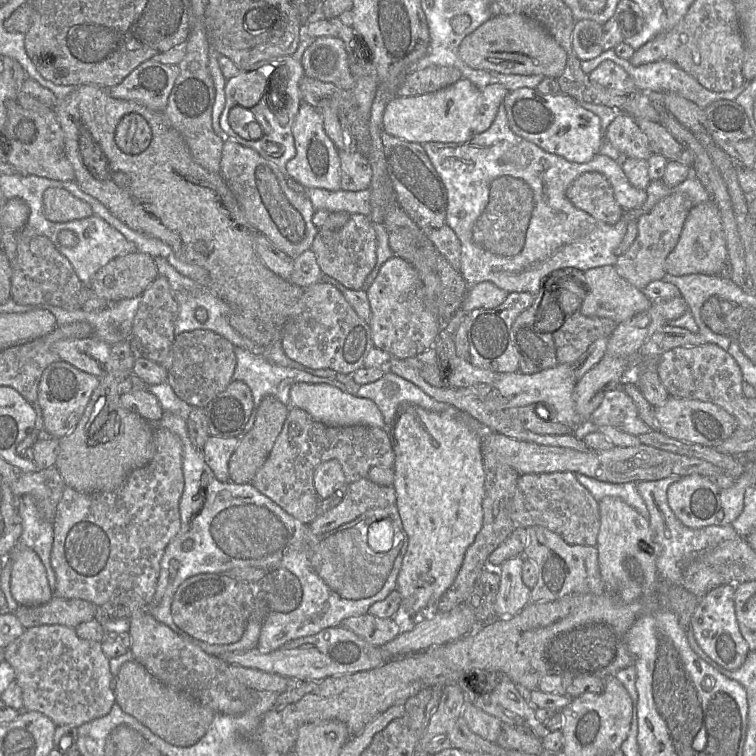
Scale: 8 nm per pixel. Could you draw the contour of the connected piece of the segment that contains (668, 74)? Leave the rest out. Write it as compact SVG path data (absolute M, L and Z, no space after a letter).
M614 49L604 50L601 54L599 54L597 57L591 60L581 61L581 68L583 72L585 72L588 75L604 60L611 60L620 67L622 67L632 78L639 91L656 91L656 92L664 92L664 93L674 92L694 102L702 109L705 109L712 102L720 99L735 100L745 87L745 84L743 84L730 91L725 91L725 92L711 91L703 87L694 77L692 77L690 74L688 74L680 67L678 67L676 64L670 61L658 60L640 66L634 66L630 63L629 60L618 57L614 52Z

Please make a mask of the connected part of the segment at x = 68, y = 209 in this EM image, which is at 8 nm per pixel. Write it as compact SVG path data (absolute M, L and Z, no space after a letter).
M62 188L46 189L42 202L44 216L52 222L69 222L94 215L88 203Z

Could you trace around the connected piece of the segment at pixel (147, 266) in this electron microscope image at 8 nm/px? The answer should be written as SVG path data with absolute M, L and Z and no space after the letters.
M133 252L119 256L102 267L87 287L99 298L117 302L142 295L158 275L152 256Z

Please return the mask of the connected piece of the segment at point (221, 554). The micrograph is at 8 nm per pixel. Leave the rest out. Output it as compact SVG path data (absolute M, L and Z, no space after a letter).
M163 412L158 424L179 437L183 447L184 476L184 489L179 503L180 530L164 550L156 592L148 605L149 612L158 622L178 634L179 627L172 619L171 606L177 589L187 578L204 573L224 574L234 568L256 567L269 571L285 568L297 576L304 590L304 598L298 601L297 609L291 613L268 613L262 625L257 648L263 653L270 653L290 641L313 636L326 628L342 626L350 617L369 613L373 603L384 600L397 588L398 574L408 546L407 534L403 529L397 505L371 509L355 520L339 526L346 527L344 529L336 528L315 534L309 524L287 513L252 483L220 482L205 463L203 451L192 444L184 418Z

